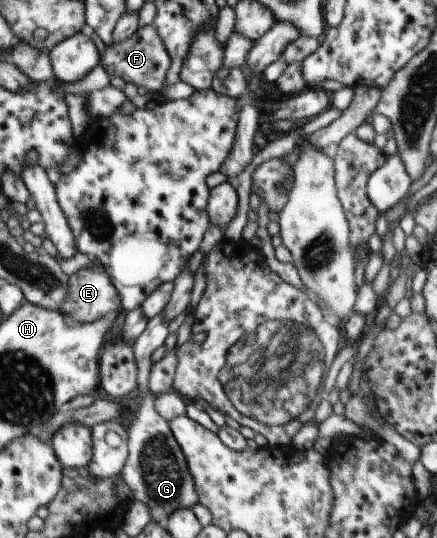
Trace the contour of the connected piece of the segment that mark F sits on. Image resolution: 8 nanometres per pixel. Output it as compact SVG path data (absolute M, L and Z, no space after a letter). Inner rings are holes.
M146 23L126 40L112 42L105 46L105 52L100 57L100 64L108 75L119 77L126 83L133 83L138 88L145 87L149 92L161 92L165 87L166 73L171 65L171 58L167 53L161 36L153 24Z

